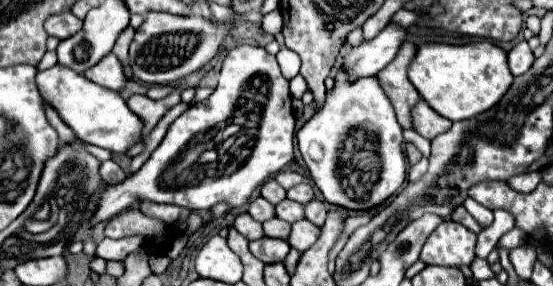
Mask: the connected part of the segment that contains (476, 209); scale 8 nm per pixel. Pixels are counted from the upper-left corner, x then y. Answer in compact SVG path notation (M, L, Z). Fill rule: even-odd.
M468 198L466 202L464 202L464 208L480 222L480 226L490 226L492 224L492 220L494 220L494 216L492 216L492 210L488 210L488 208L484 208L482 204L476 204L476 200L472 200L472 198Z

